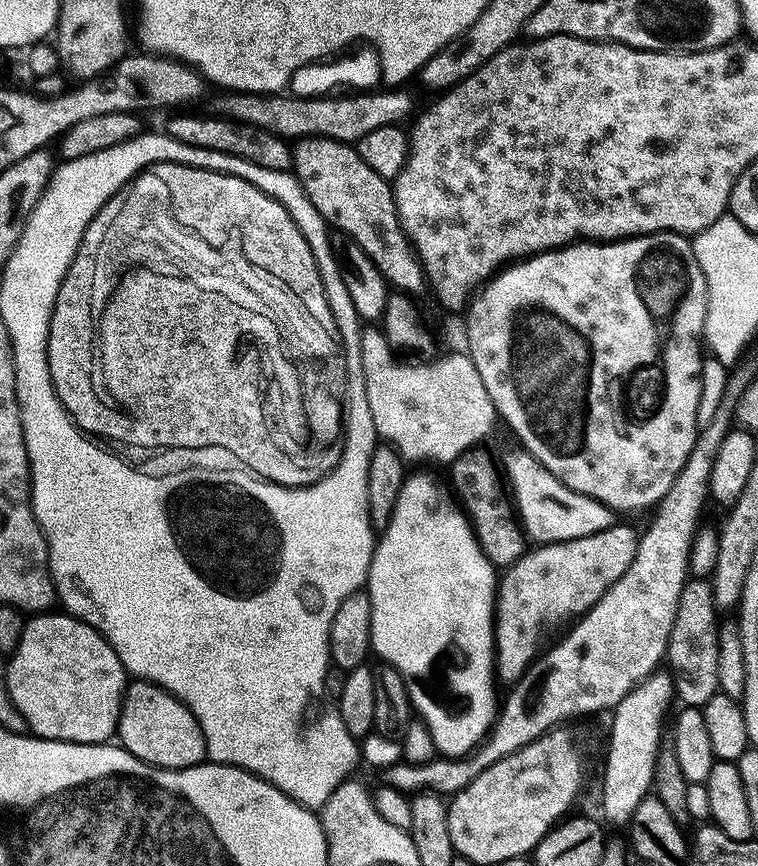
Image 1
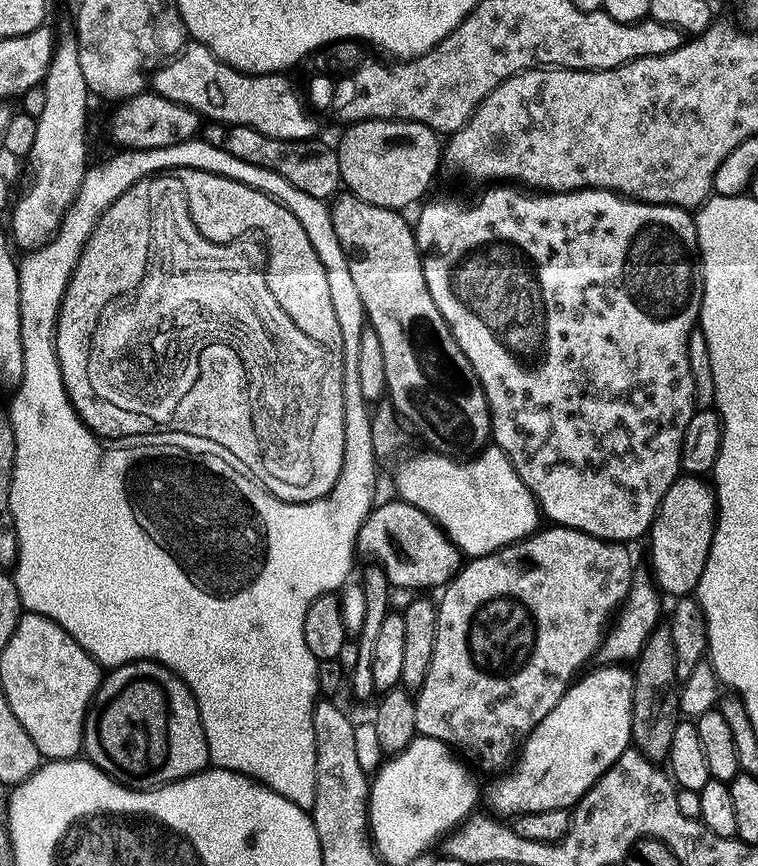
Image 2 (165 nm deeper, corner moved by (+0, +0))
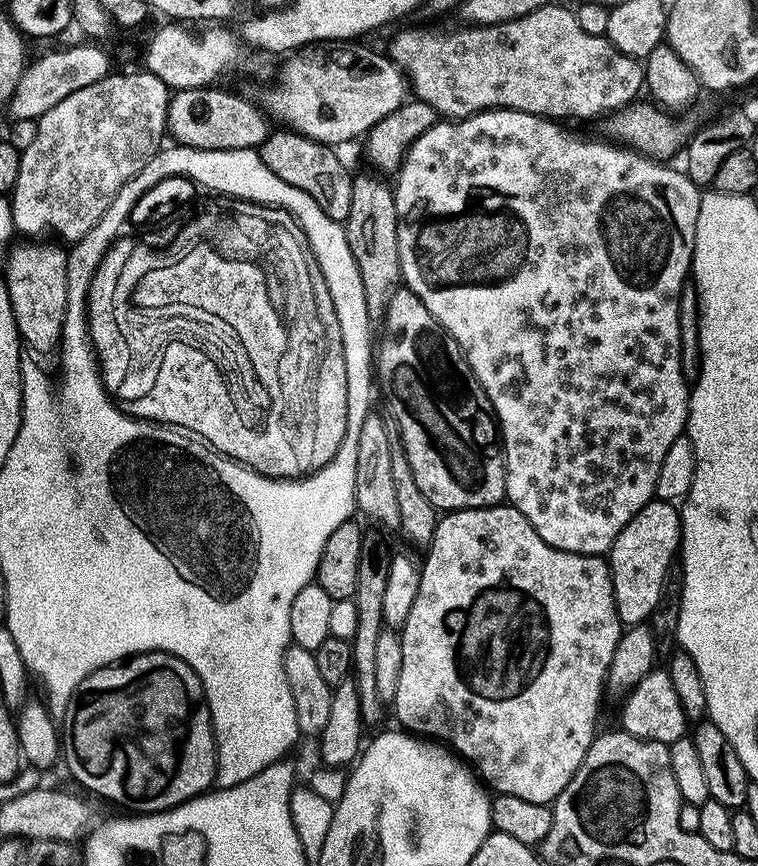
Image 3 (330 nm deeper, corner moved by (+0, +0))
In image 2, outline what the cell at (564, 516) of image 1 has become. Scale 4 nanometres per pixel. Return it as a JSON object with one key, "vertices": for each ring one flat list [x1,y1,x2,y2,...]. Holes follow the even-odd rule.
{"vertices":[[496,445,481,451,474,462,460,463,441,453,425,453,399,466,397,497,403,503,417,506,436,521,465,557,489,556,519,544,539,531,542,521,539,501,522,482,508,455]]}

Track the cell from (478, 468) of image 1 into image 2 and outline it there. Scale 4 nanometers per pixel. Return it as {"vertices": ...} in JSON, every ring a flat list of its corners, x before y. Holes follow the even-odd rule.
{"vertices":[[403,502,396,504,384,504,373,507,372,513,364,521,360,528,360,537,356,540,356,546,361,557,369,556,369,561,375,562,384,568,386,578,391,587,398,588,437,588,443,589,459,574,462,567,462,553,460,549,448,539,443,529,423,513,417,506]]}

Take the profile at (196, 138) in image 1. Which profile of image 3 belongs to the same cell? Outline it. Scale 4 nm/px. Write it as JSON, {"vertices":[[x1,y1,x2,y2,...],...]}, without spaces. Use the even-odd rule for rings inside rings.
{"vertices":[[276,130,268,137,268,141,258,149,262,162,286,182,286,186,294,186,294,190,302,190,334,218,334,222,345,225,350,218,351,202,354,197,353,173,348,173,346,165,340,161,335,147,319,144,302,134,291,130]]}

